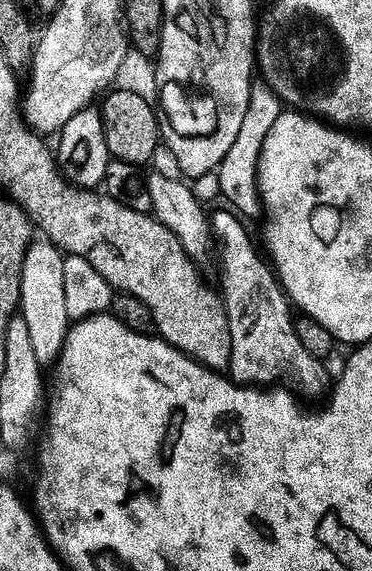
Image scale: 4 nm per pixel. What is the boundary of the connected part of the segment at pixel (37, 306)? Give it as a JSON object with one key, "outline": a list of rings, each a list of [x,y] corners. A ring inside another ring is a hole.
{"outline":[[[31,243],[24,258],[22,274],[22,303],[20,315],[27,320],[32,347],[42,366],[53,365],[62,351],[72,321],[64,299],[64,262],[66,256],[52,243]]]}

